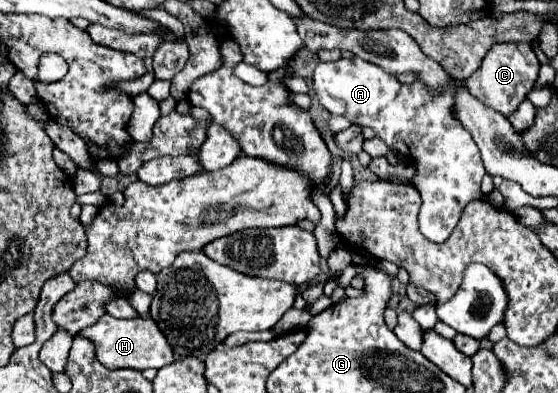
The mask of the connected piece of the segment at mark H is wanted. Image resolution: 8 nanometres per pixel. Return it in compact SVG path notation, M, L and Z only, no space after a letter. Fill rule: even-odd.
M102 315L92 327L84 329L86 339L96 345L98 361L108 369L136 369L144 371L148 367L160 369L174 361L174 353L170 343L164 339L162 331L150 317L134 317L134 319L116 319L110 315Z

